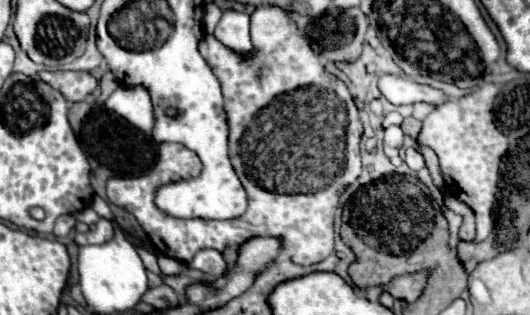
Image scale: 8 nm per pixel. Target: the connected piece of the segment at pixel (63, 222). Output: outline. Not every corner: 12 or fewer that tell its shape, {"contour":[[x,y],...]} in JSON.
{"contour":[[74,215],[58,217],[56,237],[66,237],[76,223]]}

